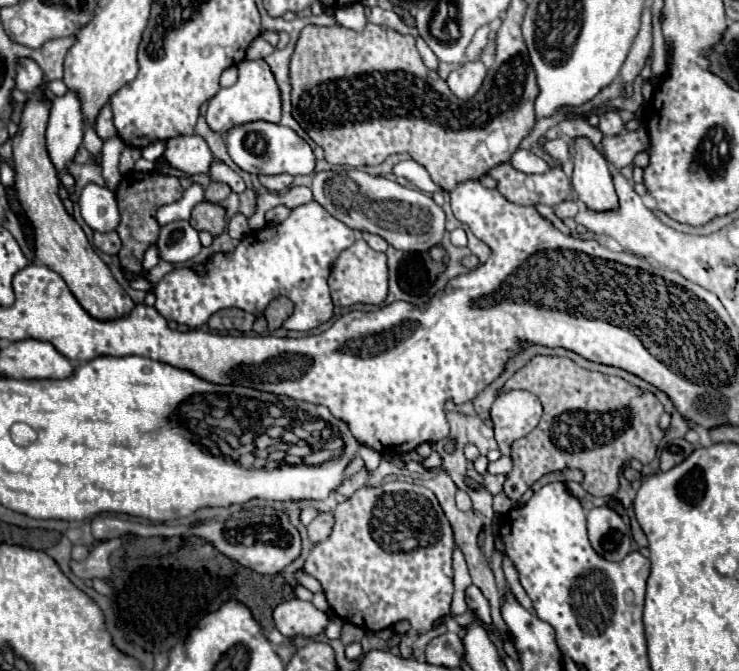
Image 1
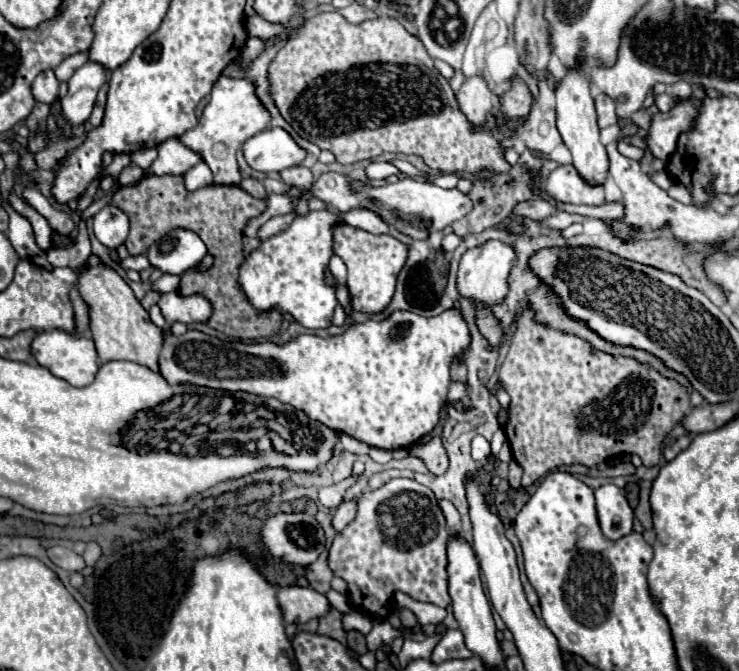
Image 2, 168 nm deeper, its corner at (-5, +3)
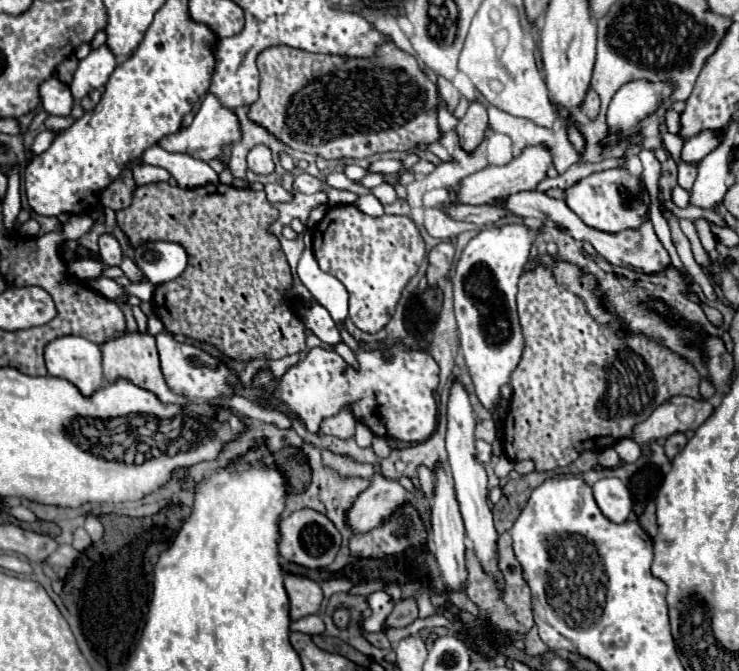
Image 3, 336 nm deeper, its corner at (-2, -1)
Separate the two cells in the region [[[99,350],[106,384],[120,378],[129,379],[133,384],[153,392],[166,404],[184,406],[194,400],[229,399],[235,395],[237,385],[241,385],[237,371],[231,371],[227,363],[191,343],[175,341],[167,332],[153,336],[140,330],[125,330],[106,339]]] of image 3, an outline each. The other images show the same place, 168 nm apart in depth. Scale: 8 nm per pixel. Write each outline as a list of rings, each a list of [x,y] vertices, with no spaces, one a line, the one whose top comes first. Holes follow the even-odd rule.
[[[140,330],[122,331],[120,335],[106,339],[99,347],[99,350],[101,350],[102,354],[102,371],[106,384],[120,378],[129,379],[133,384],[153,392],[163,403],[175,403],[179,406],[184,406],[191,402],[185,397],[176,395],[167,387],[160,366],[156,339],[149,332],[141,332]]]
[[[167,332],[156,335],[155,339],[165,383],[173,393],[190,401],[229,399],[235,395],[235,388],[241,381],[237,371],[231,371],[227,363],[191,343],[175,341]]]

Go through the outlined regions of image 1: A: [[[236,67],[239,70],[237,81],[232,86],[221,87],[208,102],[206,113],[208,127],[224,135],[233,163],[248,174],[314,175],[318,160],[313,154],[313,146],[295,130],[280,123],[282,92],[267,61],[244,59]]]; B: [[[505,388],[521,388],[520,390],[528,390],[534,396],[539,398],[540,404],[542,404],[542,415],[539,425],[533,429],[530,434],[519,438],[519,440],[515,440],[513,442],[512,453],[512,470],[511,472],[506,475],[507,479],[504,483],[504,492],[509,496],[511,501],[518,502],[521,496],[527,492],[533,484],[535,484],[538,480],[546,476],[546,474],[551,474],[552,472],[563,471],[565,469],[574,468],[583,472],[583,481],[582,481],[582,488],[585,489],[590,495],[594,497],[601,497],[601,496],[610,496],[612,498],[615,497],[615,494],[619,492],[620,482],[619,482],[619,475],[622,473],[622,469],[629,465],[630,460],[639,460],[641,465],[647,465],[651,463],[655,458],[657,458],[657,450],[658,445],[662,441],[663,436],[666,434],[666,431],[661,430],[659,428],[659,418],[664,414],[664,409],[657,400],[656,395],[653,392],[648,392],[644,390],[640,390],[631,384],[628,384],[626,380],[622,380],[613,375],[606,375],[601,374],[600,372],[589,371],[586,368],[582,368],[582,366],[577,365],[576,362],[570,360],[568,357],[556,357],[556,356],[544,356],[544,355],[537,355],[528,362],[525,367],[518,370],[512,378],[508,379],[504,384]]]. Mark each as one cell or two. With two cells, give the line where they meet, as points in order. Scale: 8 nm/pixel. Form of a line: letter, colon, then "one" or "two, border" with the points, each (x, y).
A: two, border (279, 123), (264, 119), (254, 119), (233, 125), (223, 134)
B: one

